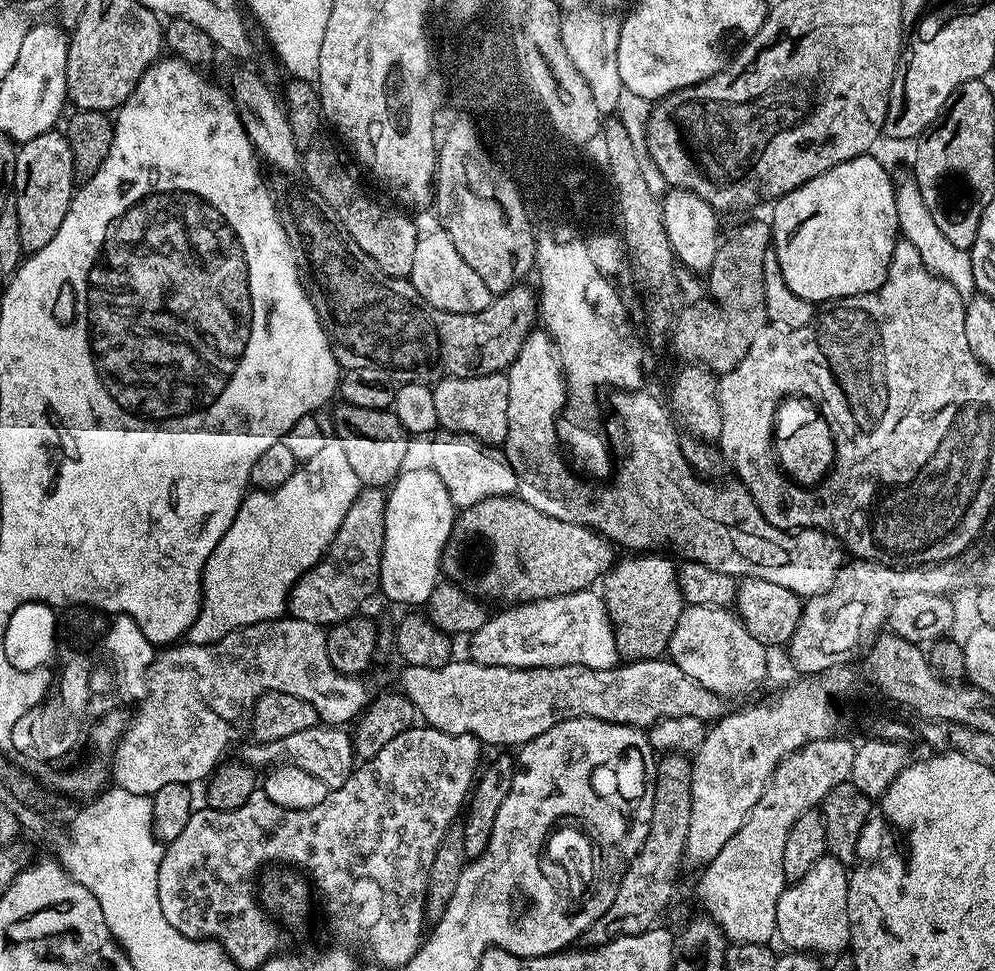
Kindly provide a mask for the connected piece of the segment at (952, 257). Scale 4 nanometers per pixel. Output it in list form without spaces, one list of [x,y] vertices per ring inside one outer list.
[[[915,178],[899,181],[896,189],[896,209],[900,223],[900,236],[908,240],[910,246],[914,246],[914,250],[918,250],[918,254],[922,254],[922,262],[926,262],[926,266],[933,274],[950,282],[950,286],[954,286],[954,290],[960,297],[971,297],[976,292],[976,283],[969,249],[952,245],[947,240],[946,234],[942,234],[942,230],[938,230],[930,210],[926,210],[926,206],[922,202],[922,190],[918,190],[918,182]]]

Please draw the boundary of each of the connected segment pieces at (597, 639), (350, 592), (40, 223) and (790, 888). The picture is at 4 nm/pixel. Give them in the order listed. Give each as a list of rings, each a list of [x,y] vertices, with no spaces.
[[[585,590],[583,592],[575,592],[574,594],[566,594],[565,596],[555,596],[554,598],[546,598],[545,600],[532,600],[529,604],[519,604],[517,606],[508,606],[503,609],[505,612],[489,615],[484,625],[474,633],[471,633],[472,640],[471,659],[478,664],[486,666],[506,666],[507,668],[557,668],[558,666],[570,666],[577,664],[578,666],[586,666],[594,670],[610,670],[617,667],[621,654],[616,648],[616,631],[612,628],[612,623],[608,617],[608,605],[604,603],[604,597],[596,590]]]
[[[361,487],[358,498],[346,510],[338,534],[330,542],[324,559],[298,578],[288,596],[291,619],[314,622],[321,626],[339,624],[357,615],[380,586],[380,567],[384,549],[384,515],[388,497],[385,489]]]
[[[63,131],[38,134],[38,138],[30,138],[30,142],[19,145],[14,203],[18,214],[18,234],[22,237],[25,253],[42,250],[42,246],[46,246],[46,242],[58,234],[58,226],[62,226],[62,218],[66,218],[66,210],[72,201],[75,184],[74,158]]]
[[[825,854],[821,860],[814,862],[810,874],[801,880],[789,883],[785,892],[778,898],[778,918],[776,919],[776,936],[788,950],[799,950],[809,954],[832,952],[840,954],[849,947],[852,935],[848,929],[848,878],[849,869],[838,858]]]

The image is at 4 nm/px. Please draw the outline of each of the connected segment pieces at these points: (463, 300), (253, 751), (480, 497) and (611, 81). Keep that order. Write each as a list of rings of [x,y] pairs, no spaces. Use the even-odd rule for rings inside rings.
[[[443,230],[428,232],[419,237],[414,250],[414,266],[410,277],[414,290],[430,302],[430,306],[438,306],[438,310],[446,310],[454,314],[470,314],[478,310],[486,310],[490,306],[493,292],[488,289],[486,282],[466,266],[466,258],[454,250],[454,242]]]
[[[317,726],[310,730],[302,730],[299,734],[290,734],[290,738],[282,738],[274,742],[266,742],[265,744],[259,742],[245,743],[242,760],[243,763],[256,770],[281,764],[293,764],[295,768],[306,770],[306,774],[318,778],[331,790],[342,786],[354,767],[352,736],[348,732],[347,734],[344,732],[347,731],[340,726]]]
[[[444,432],[431,437],[427,463],[442,478],[446,494],[450,494],[457,509],[463,510],[495,496],[511,496],[516,492],[518,476],[510,466],[508,457],[499,447],[484,444],[473,436],[461,432]]]
[[[585,8],[571,10],[563,15],[560,29],[560,48],[571,60],[581,78],[588,83],[590,94],[601,114],[612,114],[623,97],[623,84],[616,65],[617,42],[620,37],[621,19],[615,15]]]

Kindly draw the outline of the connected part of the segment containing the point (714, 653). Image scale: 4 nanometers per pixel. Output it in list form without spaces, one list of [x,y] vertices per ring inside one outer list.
[[[687,605],[668,643],[667,655],[673,664],[721,698],[740,696],[756,688],[768,676],[769,649],[746,630],[735,611],[727,608]]]

